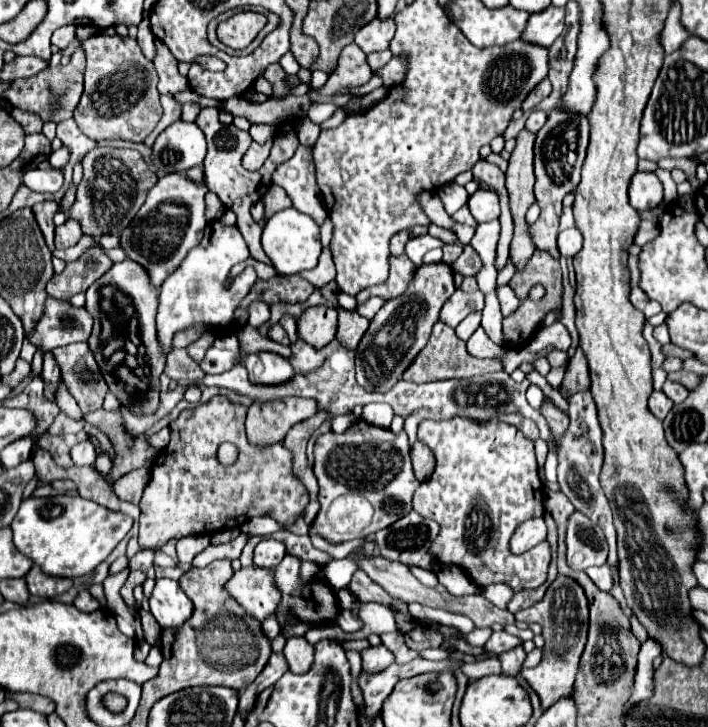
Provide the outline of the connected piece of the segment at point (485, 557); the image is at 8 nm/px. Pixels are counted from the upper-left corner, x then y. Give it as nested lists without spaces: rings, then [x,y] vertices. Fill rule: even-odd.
[[[451,417],[441,421],[425,419],[419,423],[417,439],[425,443],[437,459],[433,475],[421,483],[413,497],[413,509],[421,517],[437,521],[441,527],[437,539],[433,541],[433,555],[437,561],[463,567],[481,587],[501,581],[507,583],[513,591],[523,591],[545,583],[551,559],[543,559],[545,555],[515,555],[509,551],[509,537],[513,537],[515,529],[523,521],[543,517],[545,513],[543,483],[537,475],[533,441],[529,441],[517,427],[505,421],[475,421],[465,417]]]

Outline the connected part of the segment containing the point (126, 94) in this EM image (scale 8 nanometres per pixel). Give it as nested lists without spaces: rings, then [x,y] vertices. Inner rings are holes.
[[[91,35],[89,39],[73,39],[67,49],[63,49],[63,55],[71,55],[75,49],[83,47],[86,55],[86,70],[84,73],[85,91],[75,109],[75,121],[79,125],[79,129],[95,141],[103,141],[103,139],[125,139],[125,141],[135,141],[135,143],[143,143],[145,137],[153,131],[153,127],[157,125],[159,117],[161,117],[161,105],[159,105],[159,91],[157,91],[157,73],[151,61],[145,59],[145,55],[141,53],[141,47],[137,45],[135,39],[125,37],[121,39],[119,35]],[[99,82],[101,85],[101,93],[97,93],[97,101],[92,101],[91,94],[95,92],[95,85]]]

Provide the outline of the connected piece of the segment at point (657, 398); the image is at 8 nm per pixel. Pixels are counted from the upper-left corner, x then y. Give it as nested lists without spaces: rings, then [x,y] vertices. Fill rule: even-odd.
[[[653,391],[651,393],[651,397],[649,397],[649,411],[657,419],[665,419],[665,415],[671,411],[671,407],[673,407],[673,403],[671,403],[671,399],[665,393],[661,393],[661,391]]]

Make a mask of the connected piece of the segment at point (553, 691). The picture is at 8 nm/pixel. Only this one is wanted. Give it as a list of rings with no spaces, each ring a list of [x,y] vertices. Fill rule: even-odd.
[[[557,575],[557,579],[549,585],[545,597],[533,607],[517,611],[515,619],[537,621],[543,627],[543,631],[549,631],[549,649],[543,649],[541,663],[533,667],[533,689],[541,697],[543,709],[549,709],[549,705],[561,699],[565,693],[573,691],[575,675],[579,669],[579,657],[587,643],[587,625],[589,625],[587,597],[577,581],[565,575]]]

